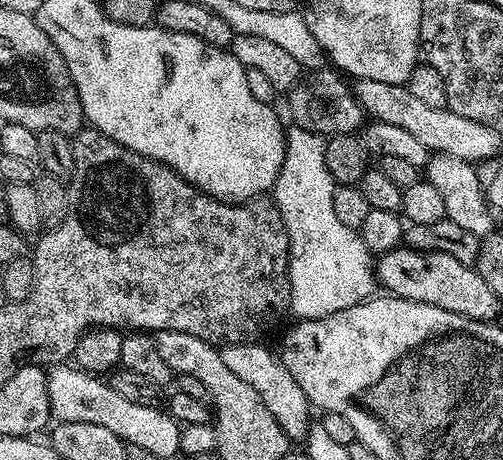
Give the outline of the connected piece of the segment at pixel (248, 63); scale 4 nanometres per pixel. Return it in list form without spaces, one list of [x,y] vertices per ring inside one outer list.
[[[235,35],[228,50],[236,57],[236,61],[240,61],[242,67],[257,69],[261,75],[268,77],[268,81],[272,81],[272,89],[275,93],[291,90],[290,115],[294,118],[291,120],[295,126],[303,127],[323,137],[353,135],[363,126],[364,112],[355,88],[351,84],[349,87],[345,83],[347,80],[337,70],[312,71],[305,76],[306,83],[298,83],[298,78],[304,75],[300,61],[296,61],[296,57],[290,56],[282,46],[276,45],[272,41],[261,37]]]

